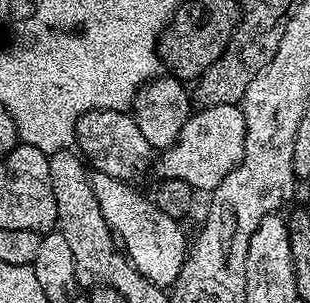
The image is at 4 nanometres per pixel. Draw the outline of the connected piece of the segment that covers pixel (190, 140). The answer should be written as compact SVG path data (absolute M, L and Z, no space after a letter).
M236 104L202 107L194 111L181 130L181 136L161 156L161 176L166 180L182 180L194 190L212 193L241 160L245 149L245 119Z

